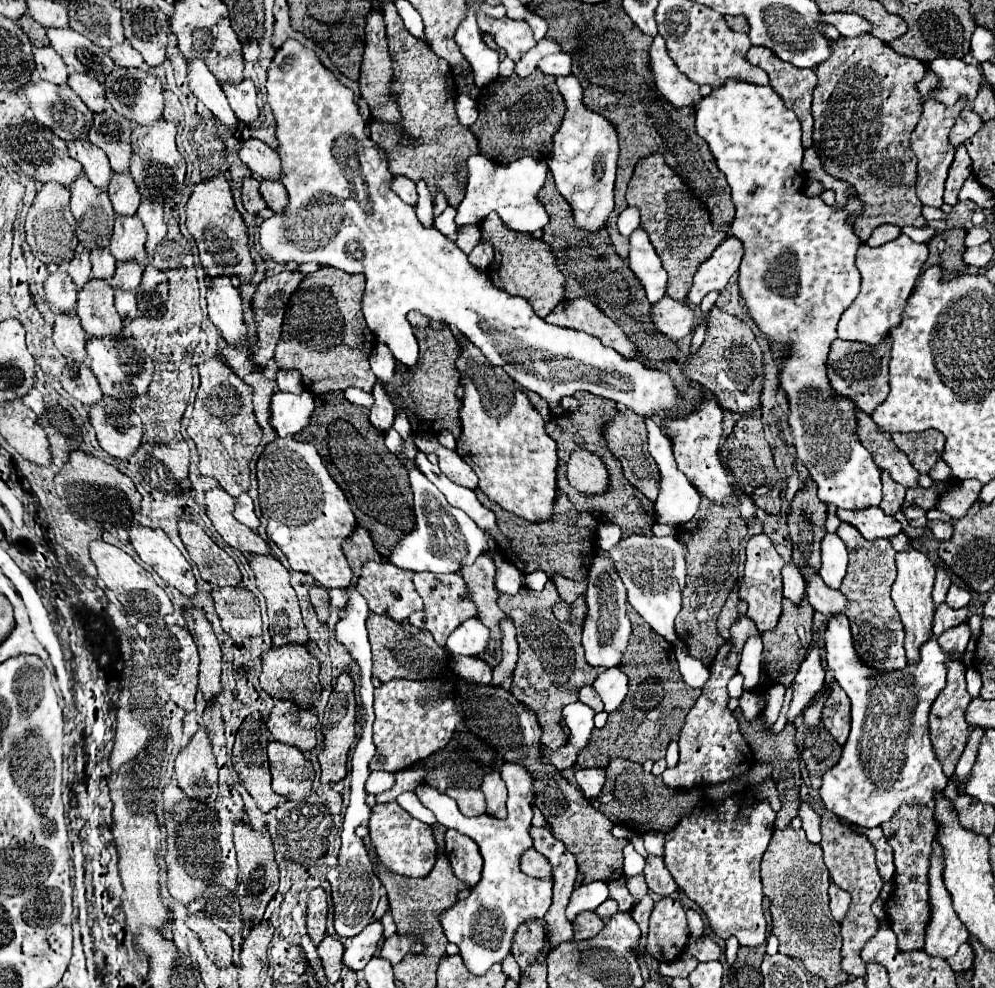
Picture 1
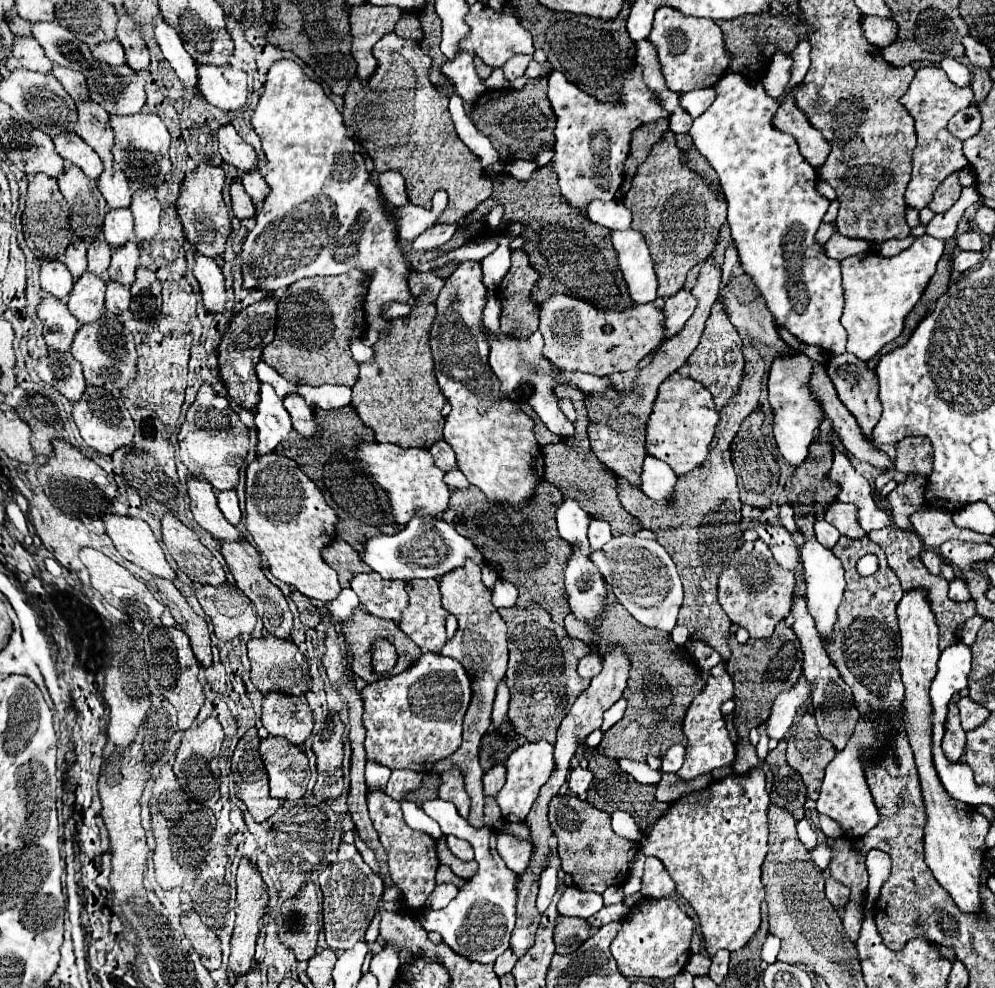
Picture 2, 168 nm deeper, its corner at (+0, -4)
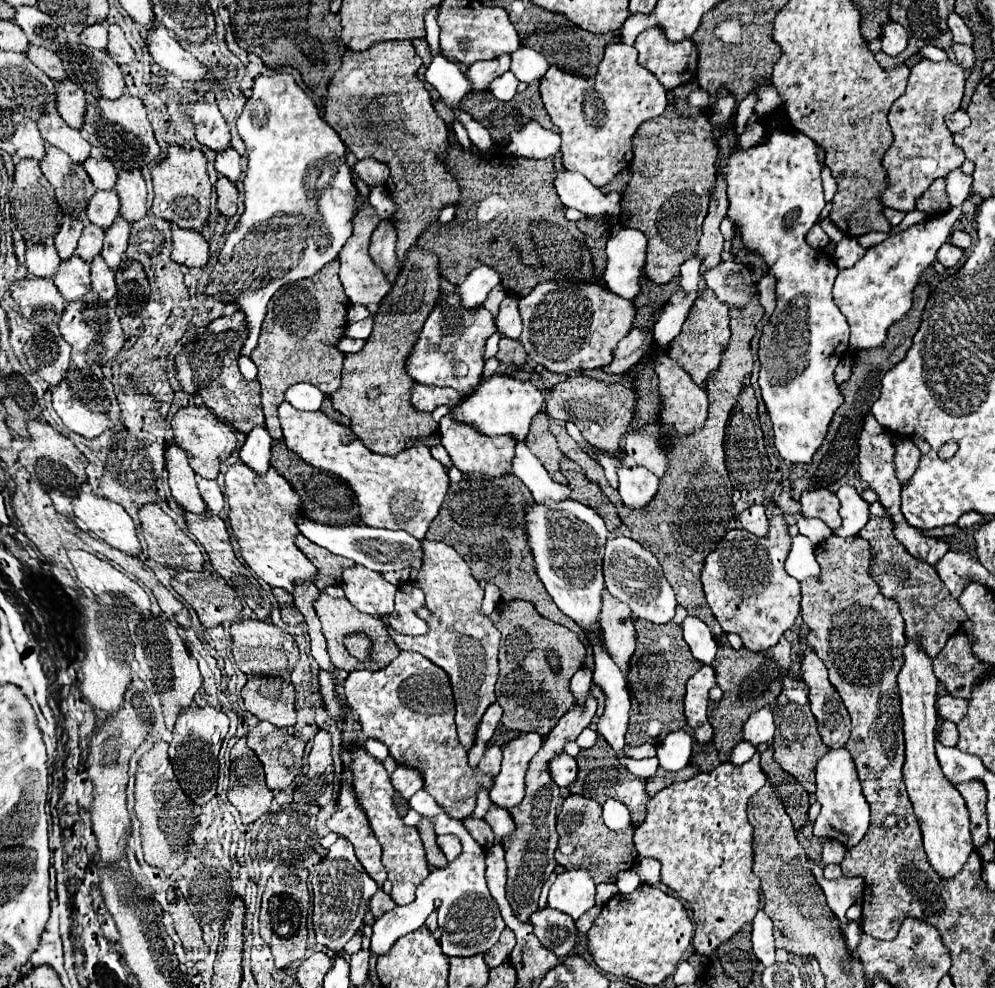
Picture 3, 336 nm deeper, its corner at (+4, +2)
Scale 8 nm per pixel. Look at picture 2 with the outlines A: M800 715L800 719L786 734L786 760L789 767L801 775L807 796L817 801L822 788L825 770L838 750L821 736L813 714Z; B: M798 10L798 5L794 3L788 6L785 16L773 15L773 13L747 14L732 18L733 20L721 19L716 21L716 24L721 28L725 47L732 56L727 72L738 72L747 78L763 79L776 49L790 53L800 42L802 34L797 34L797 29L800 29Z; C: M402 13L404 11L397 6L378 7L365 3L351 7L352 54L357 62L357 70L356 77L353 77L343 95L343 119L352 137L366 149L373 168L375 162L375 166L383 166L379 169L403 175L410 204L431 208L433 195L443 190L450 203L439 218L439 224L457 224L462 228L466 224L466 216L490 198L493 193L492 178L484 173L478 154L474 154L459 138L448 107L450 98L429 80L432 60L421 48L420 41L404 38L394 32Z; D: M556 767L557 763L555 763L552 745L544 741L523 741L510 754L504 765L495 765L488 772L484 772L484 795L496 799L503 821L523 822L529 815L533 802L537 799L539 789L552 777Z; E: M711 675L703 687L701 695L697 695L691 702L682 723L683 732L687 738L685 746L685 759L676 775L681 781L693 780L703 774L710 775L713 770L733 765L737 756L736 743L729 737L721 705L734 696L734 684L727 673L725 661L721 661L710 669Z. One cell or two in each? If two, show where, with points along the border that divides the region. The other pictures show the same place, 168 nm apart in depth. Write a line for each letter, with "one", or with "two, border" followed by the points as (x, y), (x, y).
A: one
B: one
C: two, border (393, 32), (388, 32), (372, 47), (377, 63), (372, 76), (362, 84), (356, 76)
D: two, border (504, 765), (505, 781), (496, 794), (496, 798)
E: one

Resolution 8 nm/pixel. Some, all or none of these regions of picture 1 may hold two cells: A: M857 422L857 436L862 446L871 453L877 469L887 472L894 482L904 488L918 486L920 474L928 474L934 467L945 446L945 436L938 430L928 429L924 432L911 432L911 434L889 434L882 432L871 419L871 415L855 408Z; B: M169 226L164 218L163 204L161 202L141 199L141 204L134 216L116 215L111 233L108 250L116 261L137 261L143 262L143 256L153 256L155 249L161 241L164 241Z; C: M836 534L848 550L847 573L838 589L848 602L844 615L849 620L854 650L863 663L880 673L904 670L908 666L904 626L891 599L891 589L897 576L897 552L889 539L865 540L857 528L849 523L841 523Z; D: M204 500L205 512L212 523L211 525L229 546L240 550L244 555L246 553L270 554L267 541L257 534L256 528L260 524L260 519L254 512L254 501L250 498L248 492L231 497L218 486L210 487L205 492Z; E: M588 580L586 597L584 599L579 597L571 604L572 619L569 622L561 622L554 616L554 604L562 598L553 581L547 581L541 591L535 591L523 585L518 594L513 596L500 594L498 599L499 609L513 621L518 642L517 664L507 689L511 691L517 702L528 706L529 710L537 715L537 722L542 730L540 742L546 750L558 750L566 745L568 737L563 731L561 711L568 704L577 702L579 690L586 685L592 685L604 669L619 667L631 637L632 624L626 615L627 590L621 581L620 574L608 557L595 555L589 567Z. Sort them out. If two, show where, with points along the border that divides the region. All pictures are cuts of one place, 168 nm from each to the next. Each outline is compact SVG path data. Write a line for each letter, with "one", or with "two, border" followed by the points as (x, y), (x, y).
A: two, border (892, 435), (891, 438), (896, 447), (919, 474)
B: two, border (135, 215), (145, 230), (144, 247), (147, 255)
C: one
D: two, border (234, 497), (232, 514), (237, 520), (255, 531)
E: two, border (584, 599), (586, 611), (581, 625), (584, 659), (590, 665), (603, 669)

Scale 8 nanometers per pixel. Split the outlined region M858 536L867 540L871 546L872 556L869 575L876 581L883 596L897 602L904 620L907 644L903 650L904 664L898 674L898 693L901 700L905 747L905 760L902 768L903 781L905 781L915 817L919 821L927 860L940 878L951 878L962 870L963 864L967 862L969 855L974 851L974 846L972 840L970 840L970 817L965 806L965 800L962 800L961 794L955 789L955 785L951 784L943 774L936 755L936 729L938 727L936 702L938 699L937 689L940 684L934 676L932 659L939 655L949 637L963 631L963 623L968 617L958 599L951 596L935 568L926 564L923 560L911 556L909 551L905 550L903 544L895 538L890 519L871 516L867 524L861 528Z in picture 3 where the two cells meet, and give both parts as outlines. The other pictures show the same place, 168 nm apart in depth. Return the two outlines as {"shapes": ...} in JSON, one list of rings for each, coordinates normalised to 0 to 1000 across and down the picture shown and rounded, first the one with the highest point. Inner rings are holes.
{"shapes":[[[[875,522],[862,543],[871,547],[875,553],[873,582],[880,588],[887,603],[902,609],[909,628],[911,647],[922,647],[925,659],[939,667],[950,655],[954,645],[968,639],[968,631],[973,624],[966,610],[956,603],[938,573],[919,565],[910,557],[908,551],[899,545],[894,525]]],[[[912,647],[908,658],[909,672],[903,682],[906,709],[910,769],[908,790],[927,842],[929,862],[945,889],[956,889],[967,881],[979,861],[975,850],[974,821],[960,795],[947,781],[941,764],[942,697],[945,695],[937,676],[937,667],[925,659],[922,647]]]]}

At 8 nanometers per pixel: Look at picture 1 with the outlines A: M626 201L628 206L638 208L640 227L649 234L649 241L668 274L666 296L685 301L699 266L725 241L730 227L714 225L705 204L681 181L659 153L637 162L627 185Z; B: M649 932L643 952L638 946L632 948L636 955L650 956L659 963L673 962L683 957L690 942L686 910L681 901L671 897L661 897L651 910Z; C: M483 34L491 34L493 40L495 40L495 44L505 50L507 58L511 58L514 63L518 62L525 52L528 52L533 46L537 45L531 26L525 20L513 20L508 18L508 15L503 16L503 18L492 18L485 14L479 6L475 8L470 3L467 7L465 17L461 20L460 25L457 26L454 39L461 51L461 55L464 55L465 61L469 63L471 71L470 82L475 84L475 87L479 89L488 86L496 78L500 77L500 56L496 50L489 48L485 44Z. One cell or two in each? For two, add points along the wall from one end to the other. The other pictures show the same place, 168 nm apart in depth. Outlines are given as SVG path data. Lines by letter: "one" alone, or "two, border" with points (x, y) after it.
A: one
B: one
C: two, border (475, 8), (476, 24), (483, 33)

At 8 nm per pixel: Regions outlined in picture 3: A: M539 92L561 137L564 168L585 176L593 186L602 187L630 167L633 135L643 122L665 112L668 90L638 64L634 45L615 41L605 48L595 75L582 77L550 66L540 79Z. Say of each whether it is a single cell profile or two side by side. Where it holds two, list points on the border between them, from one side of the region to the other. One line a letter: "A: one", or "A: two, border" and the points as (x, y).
A: one

